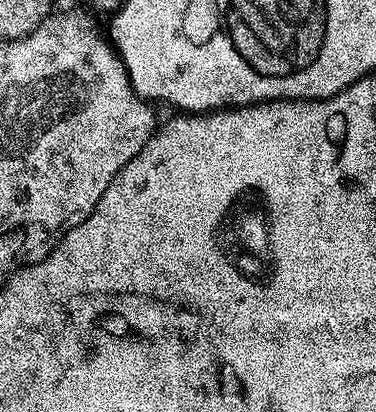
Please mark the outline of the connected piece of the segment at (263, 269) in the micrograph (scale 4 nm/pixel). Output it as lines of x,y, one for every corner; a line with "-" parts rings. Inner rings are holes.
240,187
240,191
228,199
228,207
220,211
216,227
212,227
212,247
216,247
216,255
224,259
224,267
232,267
232,275
240,275
244,283
252,283
252,287
272,287
280,255
276,255
272,203
268,203
268,195
264,195
260,187

